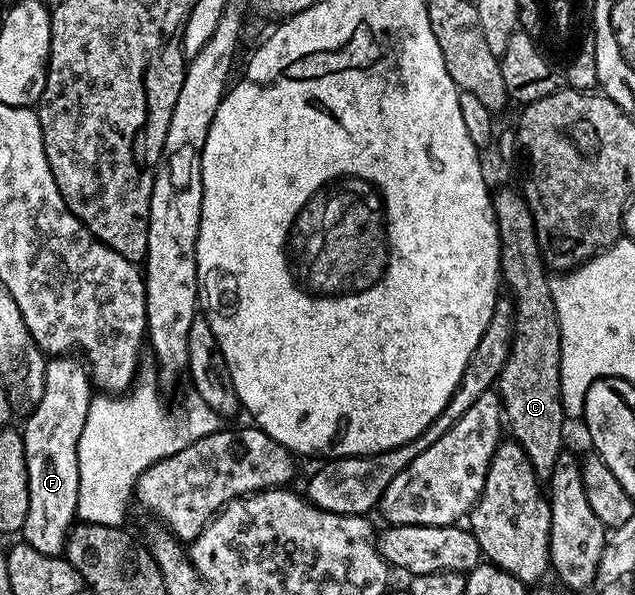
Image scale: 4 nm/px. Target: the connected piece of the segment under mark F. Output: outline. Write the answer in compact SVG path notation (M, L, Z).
M56 354L45 366L45 393L23 421L22 435L28 459L28 493L30 510L22 529L23 539L34 550L47 556L65 551L68 533L77 519L78 506L78 438L86 426L86 414L94 395L90 372L72 354Z

